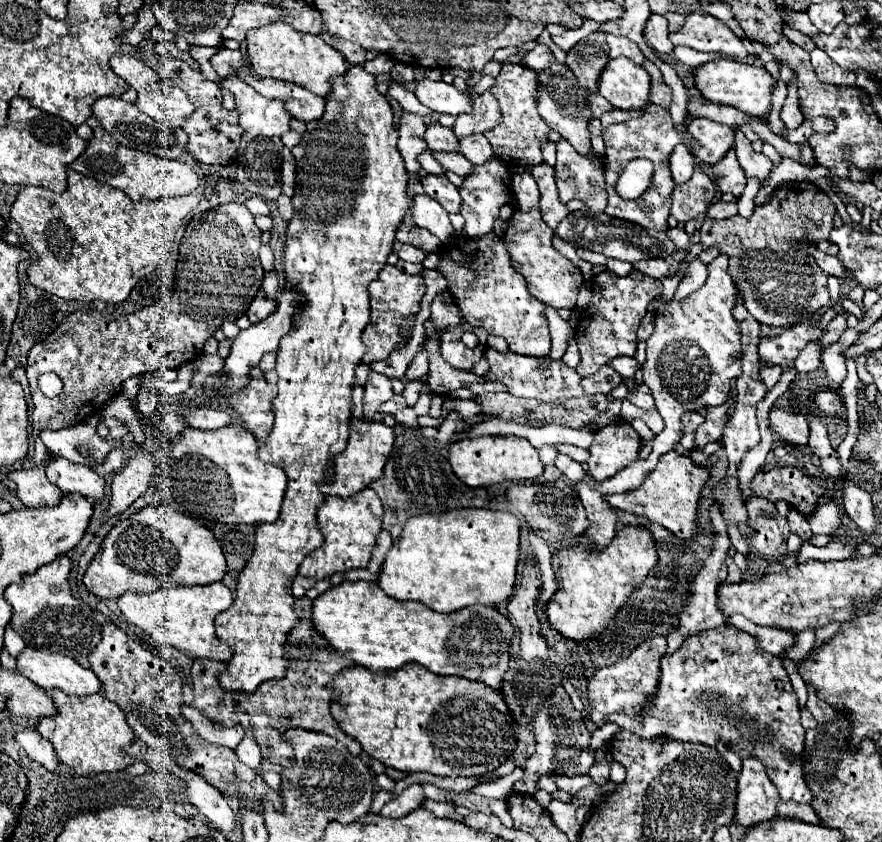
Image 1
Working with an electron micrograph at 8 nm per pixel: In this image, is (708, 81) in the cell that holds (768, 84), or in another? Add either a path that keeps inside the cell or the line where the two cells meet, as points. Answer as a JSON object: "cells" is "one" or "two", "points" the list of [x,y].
{"cells":"one","points":[[731,74],[713,78]]}

